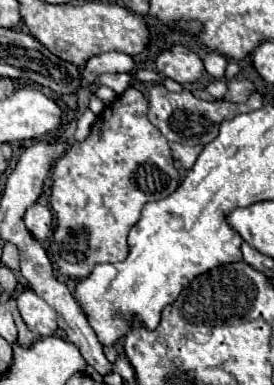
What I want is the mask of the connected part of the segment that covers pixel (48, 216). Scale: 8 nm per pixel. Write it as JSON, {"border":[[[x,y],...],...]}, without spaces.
{"border":[[[34,203],[24,215],[24,223],[38,241],[44,241],[52,229],[52,211],[46,205]]]}

